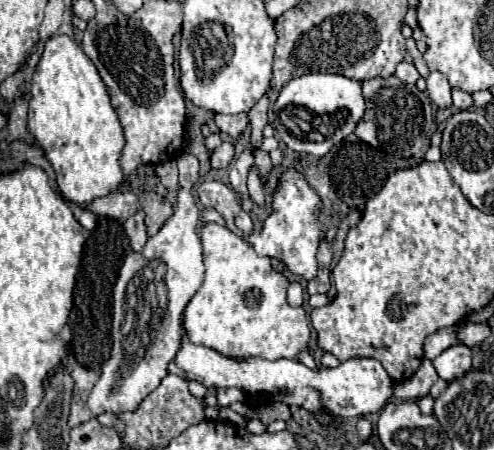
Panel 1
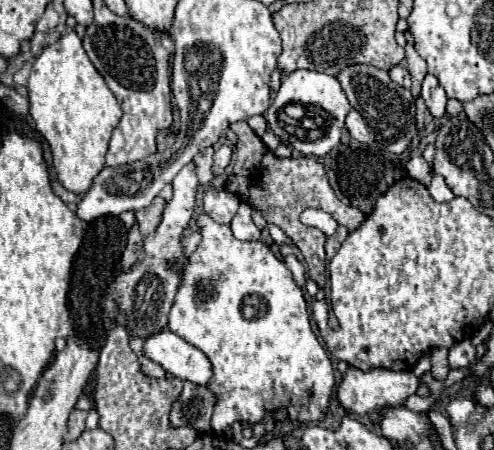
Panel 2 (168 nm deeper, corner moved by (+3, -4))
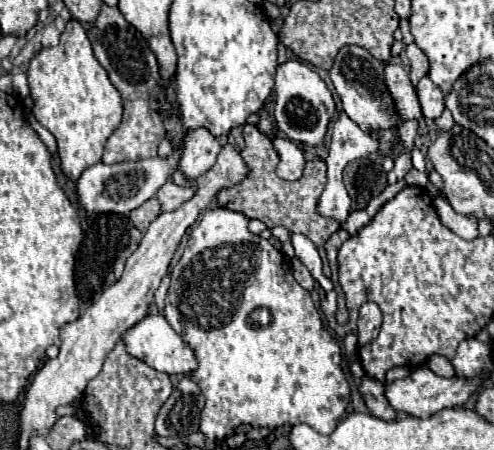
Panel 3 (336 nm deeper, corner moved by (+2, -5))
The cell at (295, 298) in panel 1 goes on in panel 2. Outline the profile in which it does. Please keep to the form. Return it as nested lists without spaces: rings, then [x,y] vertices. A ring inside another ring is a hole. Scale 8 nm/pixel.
[[[288,256],[288,258],[284,260],[284,264],[286,264],[288,270],[292,272],[294,282],[296,282],[300,288],[304,288],[304,284],[306,284],[306,278],[304,278],[304,266],[296,260],[296,256]]]

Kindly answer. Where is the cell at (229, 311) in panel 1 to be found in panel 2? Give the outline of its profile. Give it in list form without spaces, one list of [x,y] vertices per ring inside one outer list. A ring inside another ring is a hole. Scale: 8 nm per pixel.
[[[208,214],[198,218],[198,226],[202,228],[202,242],[182,272],[182,286],[172,304],[168,328],[192,346],[200,348],[212,362],[214,376],[208,388],[220,396],[212,414],[214,432],[226,432],[236,420],[248,424],[260,420],[276,422],[286,416],[300,422],[320,420],[328,408],[334,376],[330,358],[310,328],[306,300],[302,290],[294,284],[290,270],[264,242],[240,242],[234,238],[230,226],[214,222]],[[250,294],[256,294],[266,302],[266,312],[260,318],[244,318],[242,314],[242,300]]]

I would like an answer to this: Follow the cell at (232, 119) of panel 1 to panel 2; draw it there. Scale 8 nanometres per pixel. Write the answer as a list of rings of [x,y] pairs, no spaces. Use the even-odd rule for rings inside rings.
[[[246,122],[230,124],[230,130],[238,136],[238,142],[236,142],[234,172],[228,176],[226,190],[238,194],[242,200],[262,210],[268,222],[280,226],[290,236],[292,242],[296,242],[300,252],[304,254],[310,278],[318,284],[318,288],[324,288],[326,284],[326,262],[324,262],[326,234],[318,228],[304,226],[300,222],[300,214],[306,208],[318,208],[318,210],[328,212],[334,220],[338,220],[342,226],[348,226],[350,230],[356,230],[364,222],[364,214],[352,206],[344,206],[336,198],[334,190],[328,184],[324,166],[312,156],[310,158],[276,158],[262,144],[262,140],[250,130]]]

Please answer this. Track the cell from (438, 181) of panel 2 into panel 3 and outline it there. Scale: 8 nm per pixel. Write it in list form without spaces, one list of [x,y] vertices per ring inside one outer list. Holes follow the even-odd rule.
[[[435,197],[433,201],[435,209],[437,209],[437,215],[441,219],[441,223],[445,227],[449,227],[453,233],[457,233],[459,237],[471,241],[478,236],[478,220],[475,217],[459,215],[453,211],[453,207],[441,199],[441,197]]]

